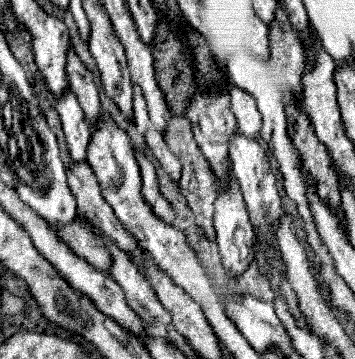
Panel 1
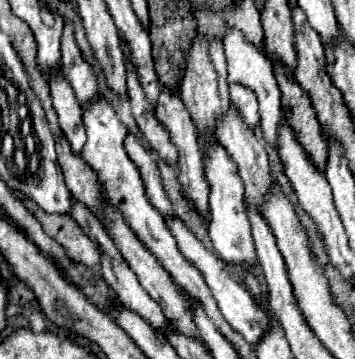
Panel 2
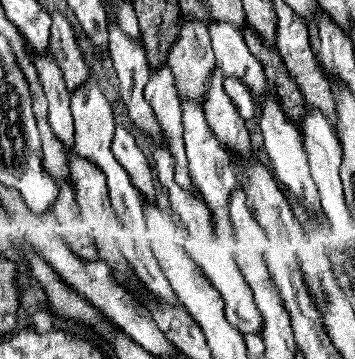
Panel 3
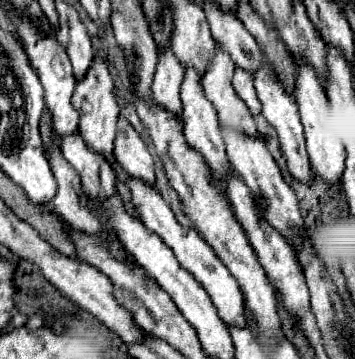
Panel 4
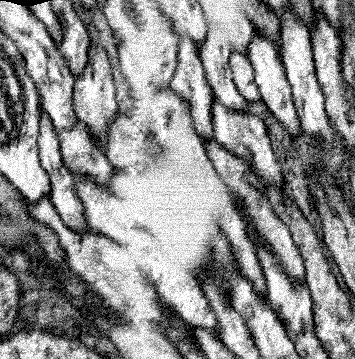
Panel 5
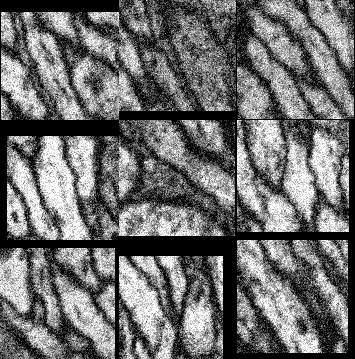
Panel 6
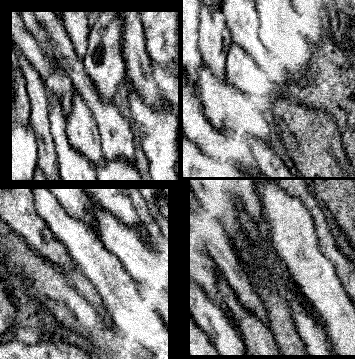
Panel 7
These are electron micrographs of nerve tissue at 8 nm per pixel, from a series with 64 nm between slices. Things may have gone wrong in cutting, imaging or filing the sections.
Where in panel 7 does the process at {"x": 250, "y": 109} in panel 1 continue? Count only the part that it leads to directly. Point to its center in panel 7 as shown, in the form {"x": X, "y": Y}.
{"x": 242, "y": 72}

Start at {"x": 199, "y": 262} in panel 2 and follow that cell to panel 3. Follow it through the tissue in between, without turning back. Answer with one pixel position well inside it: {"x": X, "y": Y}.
{"x": 241, "y": 309}

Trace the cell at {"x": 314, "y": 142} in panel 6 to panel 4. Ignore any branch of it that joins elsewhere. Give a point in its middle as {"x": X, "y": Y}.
{"x": 217, "y": 80}

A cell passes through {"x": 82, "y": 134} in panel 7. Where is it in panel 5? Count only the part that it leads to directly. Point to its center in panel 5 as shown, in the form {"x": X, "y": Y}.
{"x": 78, "y": 147}

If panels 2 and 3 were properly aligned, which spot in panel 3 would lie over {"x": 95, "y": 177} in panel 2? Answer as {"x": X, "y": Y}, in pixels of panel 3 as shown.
{"x": 87, "y": 178}

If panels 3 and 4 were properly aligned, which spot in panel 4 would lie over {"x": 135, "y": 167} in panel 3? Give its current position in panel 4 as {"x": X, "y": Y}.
{"x": 143, "y": 166}

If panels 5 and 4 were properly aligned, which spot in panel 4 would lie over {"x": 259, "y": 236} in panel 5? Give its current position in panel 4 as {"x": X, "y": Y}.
{"x": 259, "y": 243}

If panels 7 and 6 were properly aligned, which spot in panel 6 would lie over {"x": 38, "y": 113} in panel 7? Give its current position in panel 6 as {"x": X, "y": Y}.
{"x": 133, "y": 351}

